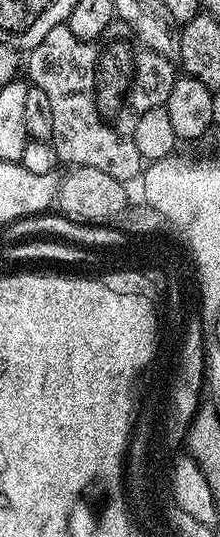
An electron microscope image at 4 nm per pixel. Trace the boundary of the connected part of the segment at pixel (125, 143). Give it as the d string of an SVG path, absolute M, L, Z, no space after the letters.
M66 25L49 29L49 33L45 33L45 41L30 48L28 55L31 56L28 59L26 56L26 78L49 96L49 105L53 109L53 137L49 142L60 164L101 169L101 173L109 173L109 177L114 179L138 180L145 160L135 140L137 121L141 121L141 116L149 113L149 109L166 104L169 89L173 89L177 78L177 67L172 60L157 54L130 34L111 34L97 39L79 39Z

